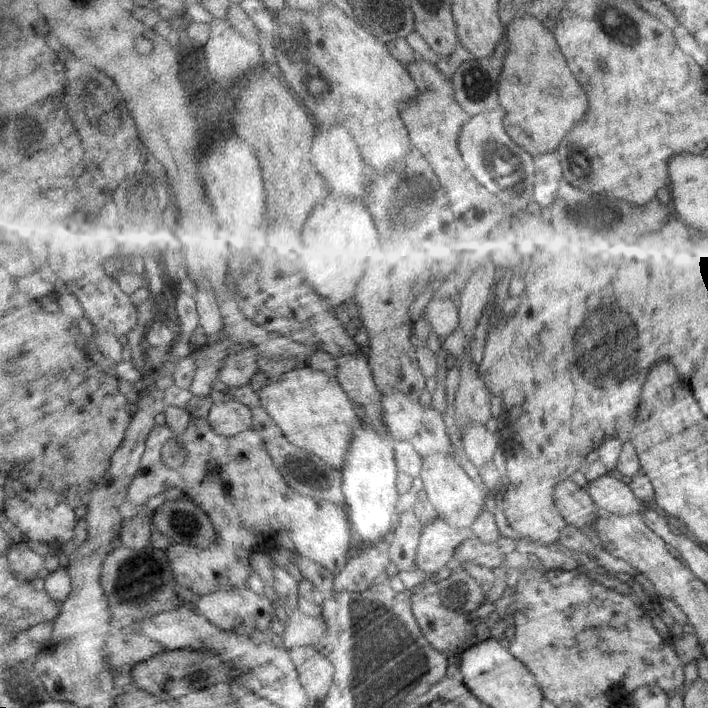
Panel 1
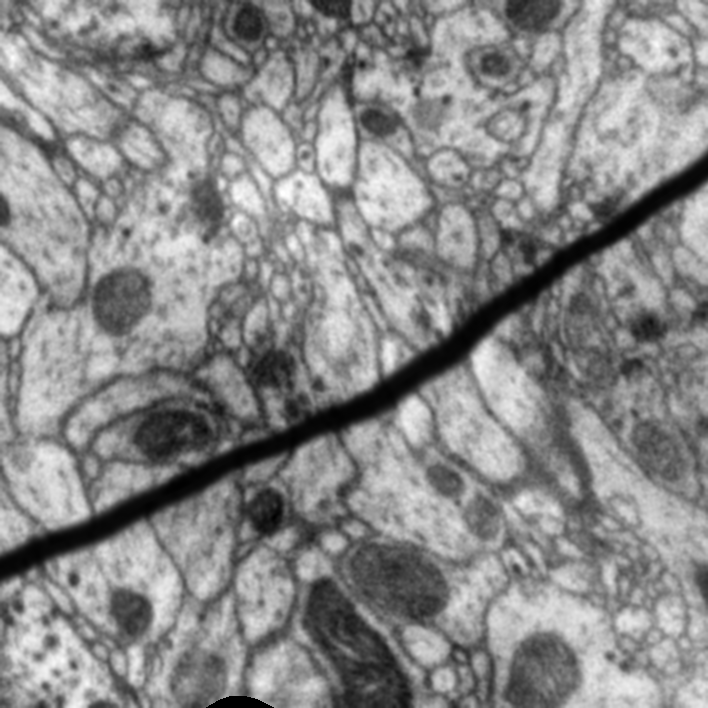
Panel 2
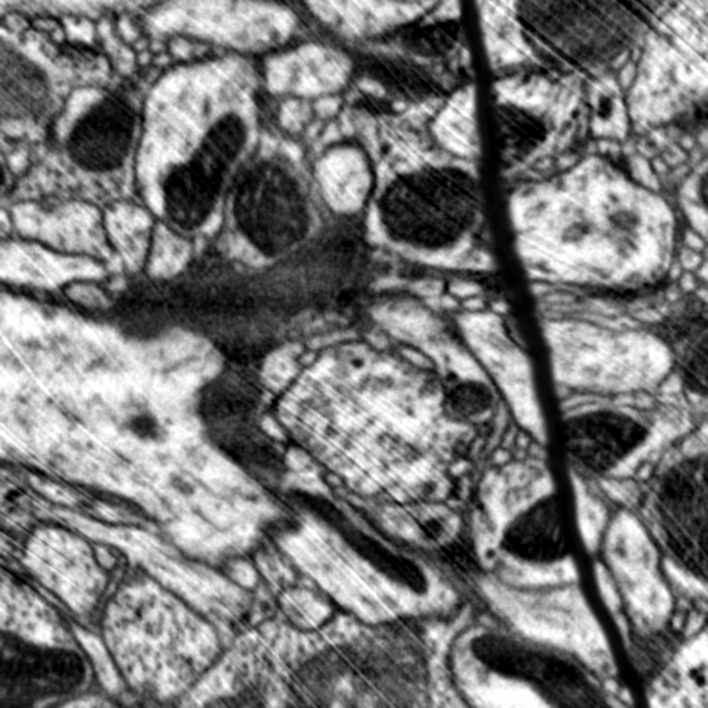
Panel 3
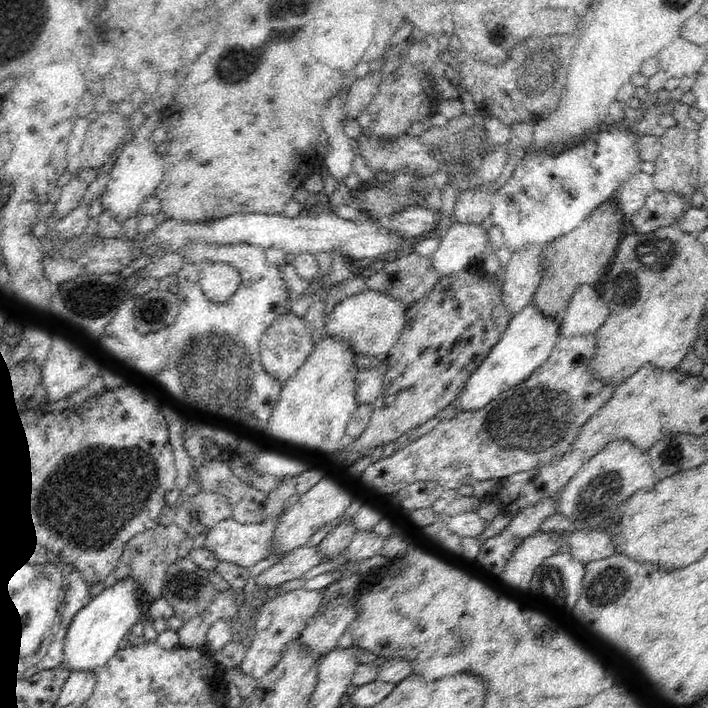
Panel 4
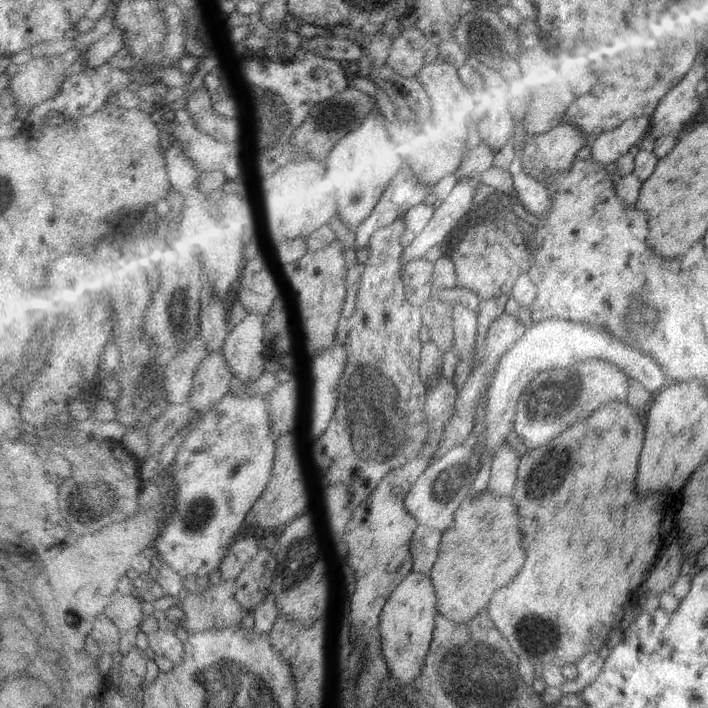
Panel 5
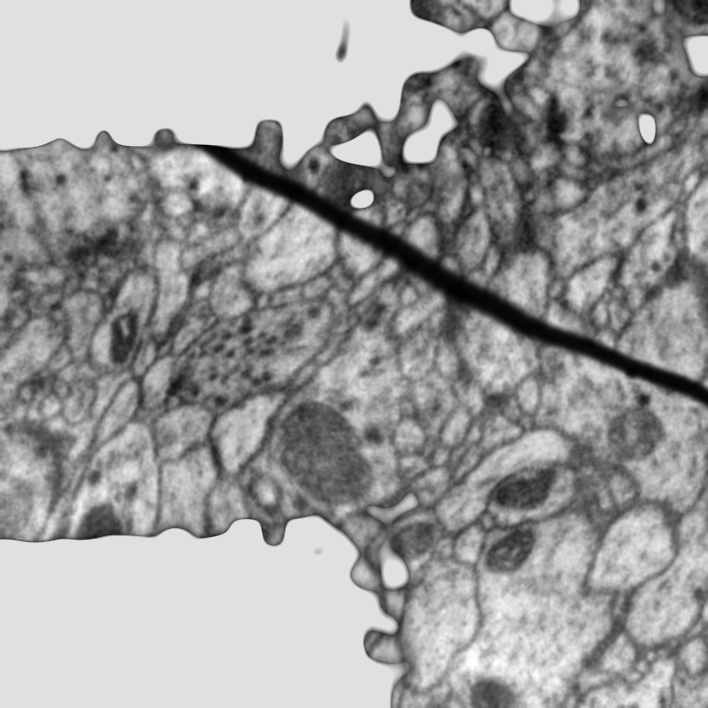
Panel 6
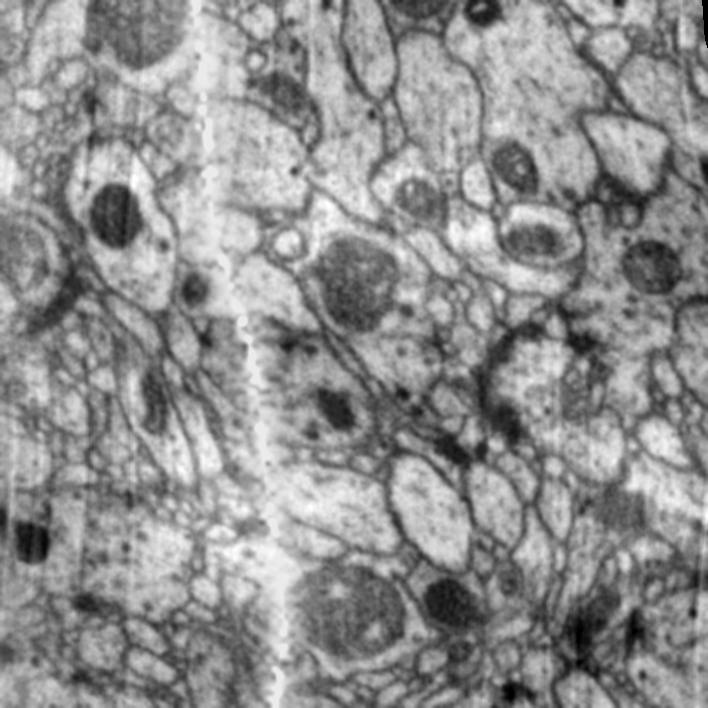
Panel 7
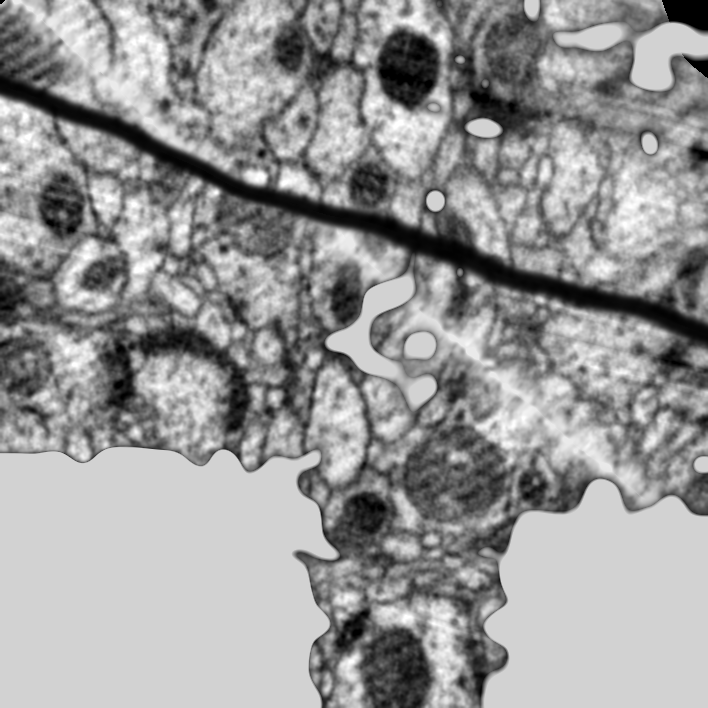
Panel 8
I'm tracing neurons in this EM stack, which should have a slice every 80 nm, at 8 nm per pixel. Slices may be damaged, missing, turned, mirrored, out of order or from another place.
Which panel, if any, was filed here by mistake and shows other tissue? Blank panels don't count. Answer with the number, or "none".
3

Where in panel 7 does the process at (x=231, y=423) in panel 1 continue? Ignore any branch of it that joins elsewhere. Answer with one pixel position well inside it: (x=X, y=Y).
(x=312, y=542)

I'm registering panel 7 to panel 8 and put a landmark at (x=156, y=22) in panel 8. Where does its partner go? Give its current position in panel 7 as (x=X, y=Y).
(x=303, y=63)

